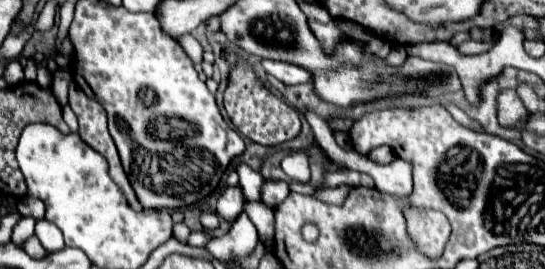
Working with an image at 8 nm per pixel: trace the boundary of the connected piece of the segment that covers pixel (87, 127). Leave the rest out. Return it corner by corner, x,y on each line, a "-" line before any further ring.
70,84
70,102
68,104
78,118
78,124
80,124
78,132
82,136
82,140
86,140
86,144
90,144
96,152
102,152
102,156
108,160
110,178
118,184
118,188
126,196
130,208
140,212
142,206
134,198
134,190
130,190
130,182
126,178
120,158
118,158
118,150
114,146
112,136
108,134
106,110
102,108
100,102
96,102
94,98
88,98
84,92
80,92
80,88
76,84

